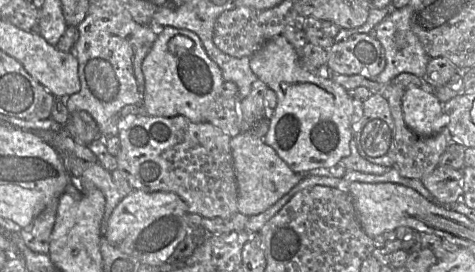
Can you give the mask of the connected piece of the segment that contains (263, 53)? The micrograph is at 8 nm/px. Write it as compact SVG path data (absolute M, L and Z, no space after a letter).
M283 35L276 36L265 43L250 57L249 65L257 78L277 96L277 105L270 117L269 130L262 140L276 151L291 170L306 176L312 170L336 166L342 158L350 154L350 142L353 138L353 106L349 92L345 88L330 77L322 77L302 68L299 51Z

